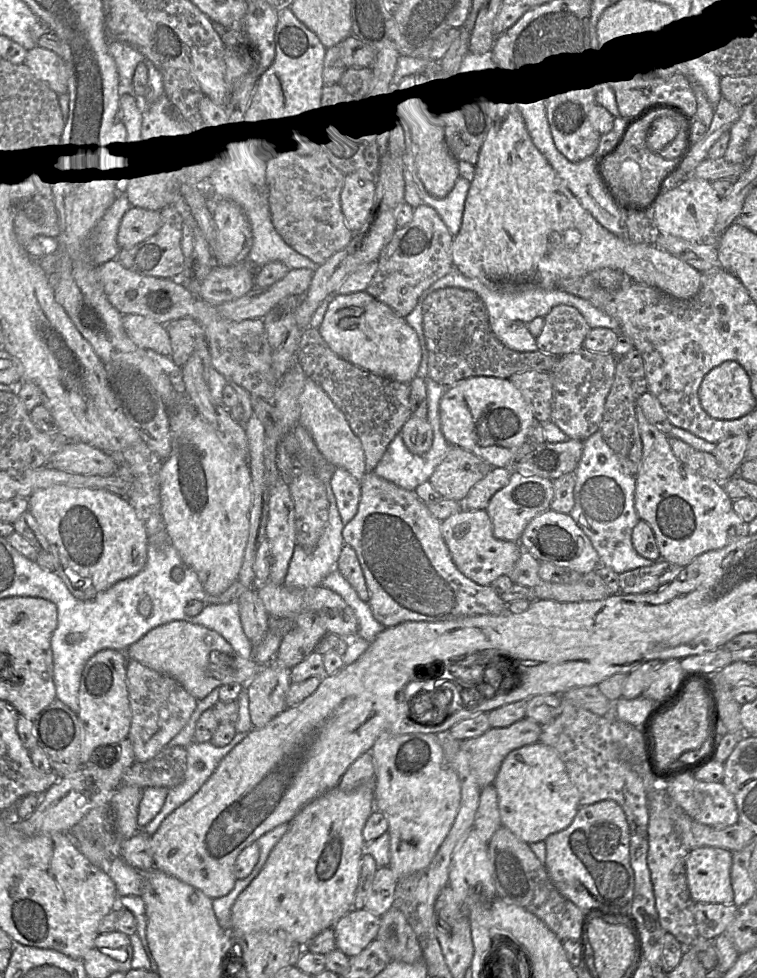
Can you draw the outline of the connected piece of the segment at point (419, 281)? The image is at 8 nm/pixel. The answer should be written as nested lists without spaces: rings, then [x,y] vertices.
[[[424,203],[414,208],[412,220],[403,227],[398,227],[391,241],[383,248],[378,259],[378,269],[366,289],[366,293],[386,304],[399,316],[406,318],[416,307],[421,294],[453,267],[453,235],[437,211]]]

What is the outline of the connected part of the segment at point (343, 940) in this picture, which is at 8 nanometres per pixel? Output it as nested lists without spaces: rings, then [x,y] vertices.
[[[351,909],[333,926],[336,948],[346,956],[358,955],[378,933],[380,917],[366,909]]]

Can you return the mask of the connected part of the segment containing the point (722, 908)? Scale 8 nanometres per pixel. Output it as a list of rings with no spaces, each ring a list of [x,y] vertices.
[[[696,903],[694,917],[699,936],[715,940],[734,920],[737,909],[735,904]]]

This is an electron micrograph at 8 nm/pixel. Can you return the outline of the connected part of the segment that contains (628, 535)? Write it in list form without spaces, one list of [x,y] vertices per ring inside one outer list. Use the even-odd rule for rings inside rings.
[[[600,430],[583,441],[582,456],[574,476],[575,505],[569,514],[590,539],[599,555],[600,564],[617,574],[652,565],[654,561],[640,556],[632,545],[632,531],[640,520],[635,509],[636,477],[625,472],[617,454],[603,440]],[[600,457],[605,457],[604,463],[600,462]]]

